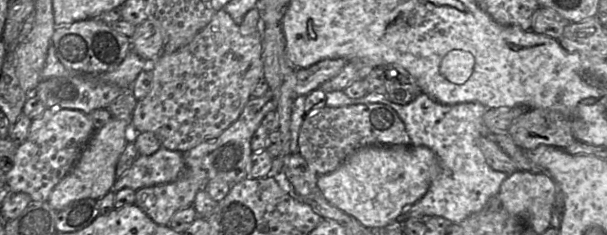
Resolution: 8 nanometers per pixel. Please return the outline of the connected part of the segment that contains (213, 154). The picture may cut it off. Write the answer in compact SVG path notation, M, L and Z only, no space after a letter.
M270 89L262 97L251 97L239 118L218 137L200 143L196 147L182 153L185 165L188 167L201 167L207 172L208 180L222 180L230 185L248 178L250 175L251 156L253 154L251 148L252 137L266 114L276 109L276 98Z

